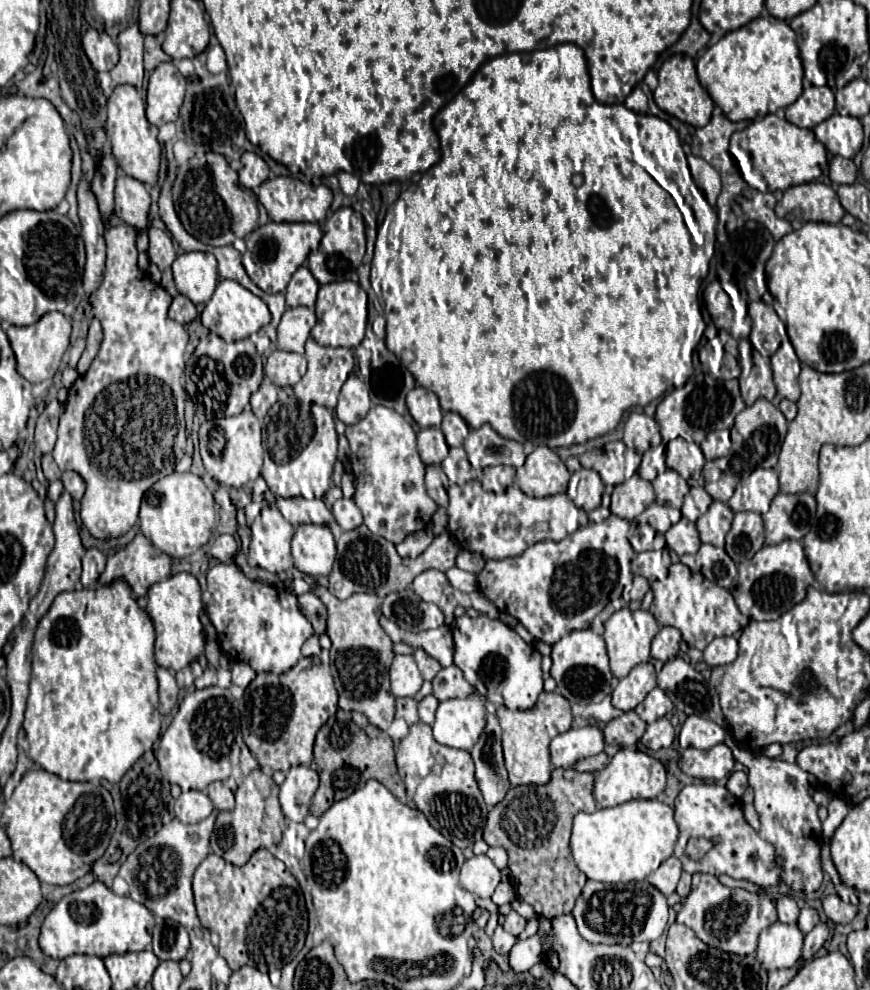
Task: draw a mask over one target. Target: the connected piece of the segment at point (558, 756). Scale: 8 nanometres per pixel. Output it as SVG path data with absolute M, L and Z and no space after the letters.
M592 725L570 729L554 737L550 743L552 763L554 767L562 767L562 769L570 769L580 759L598 755L600 751L604 751L604 735L598 727Z

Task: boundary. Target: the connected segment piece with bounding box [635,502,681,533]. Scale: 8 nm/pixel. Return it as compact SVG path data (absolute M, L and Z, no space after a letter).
M654 502L640 516L638 516L635 521L639 523L650 523L658 533L666 533L668 527L673 525L668 513L674 513L678 520L681 518L681 512L677 509L669 510L668 507Z

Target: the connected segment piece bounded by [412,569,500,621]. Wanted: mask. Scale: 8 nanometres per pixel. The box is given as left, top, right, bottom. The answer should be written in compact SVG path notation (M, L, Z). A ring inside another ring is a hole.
M428 569L424 573L420 573L414 581L412 581L412 591L422 599L422 601L430 601L434 605L438 605L442 609L442 613L446 615L446 619L452 619L454 607L456 605L464 605L464 607L476 607L482 611L482 615L498 619L500 611L496 609L496 605L492 605L492 601L484 599L480 593L460 593L458 589L454 589L446 575L438 569ZM476 599L476 603L472 601ZM484 601L486 601L486 609L484 609Z

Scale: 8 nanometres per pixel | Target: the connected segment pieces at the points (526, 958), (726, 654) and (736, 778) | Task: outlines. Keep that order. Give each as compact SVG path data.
M538 919L540 927L538 927L538 933L528 937L528 939L520 939L514 949L508 953L508 961L510 961L510 969L516 971L516 973L524 973L528 971L532 965L540 963L544 959L544 949L542 949L542 943L544 943L544 937L550 929L550 921L548 919Z
M718 637L704 649L704 663L710 667L732 663L738 657L738 641L734 637Z
M734 771L726 783L726 789L736 797L736 799L742 799L744 791L748 787L748 777L744 771Z

